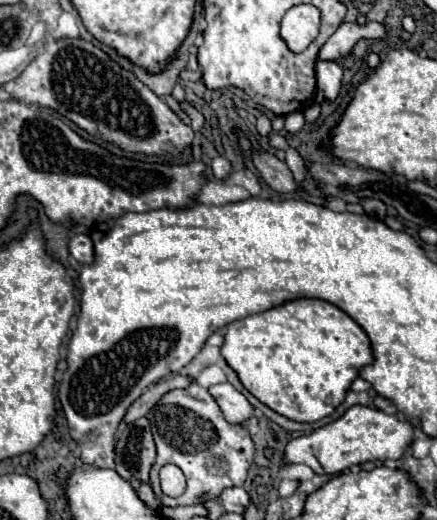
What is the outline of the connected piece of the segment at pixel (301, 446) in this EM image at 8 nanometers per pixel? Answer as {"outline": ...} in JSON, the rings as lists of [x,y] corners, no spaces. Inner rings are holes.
{"outline":[[[351,406],[339,420],[317,428],[311,434],[293,438],[285,446],[283,466],[305,464],[315,474],[339,474],[351,466],[367,460],[399,460],[403,450],[411,444],[415,426],[397,414],[383,414],[369,406]]]}

